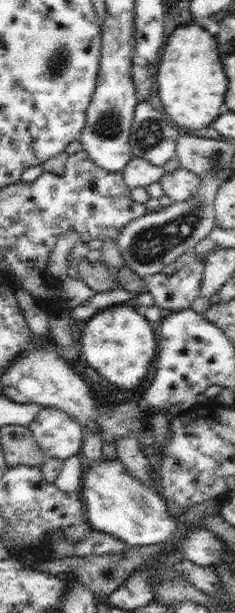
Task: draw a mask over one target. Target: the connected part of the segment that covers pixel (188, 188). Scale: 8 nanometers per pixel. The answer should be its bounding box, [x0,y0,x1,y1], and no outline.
[158,167,201,202]

